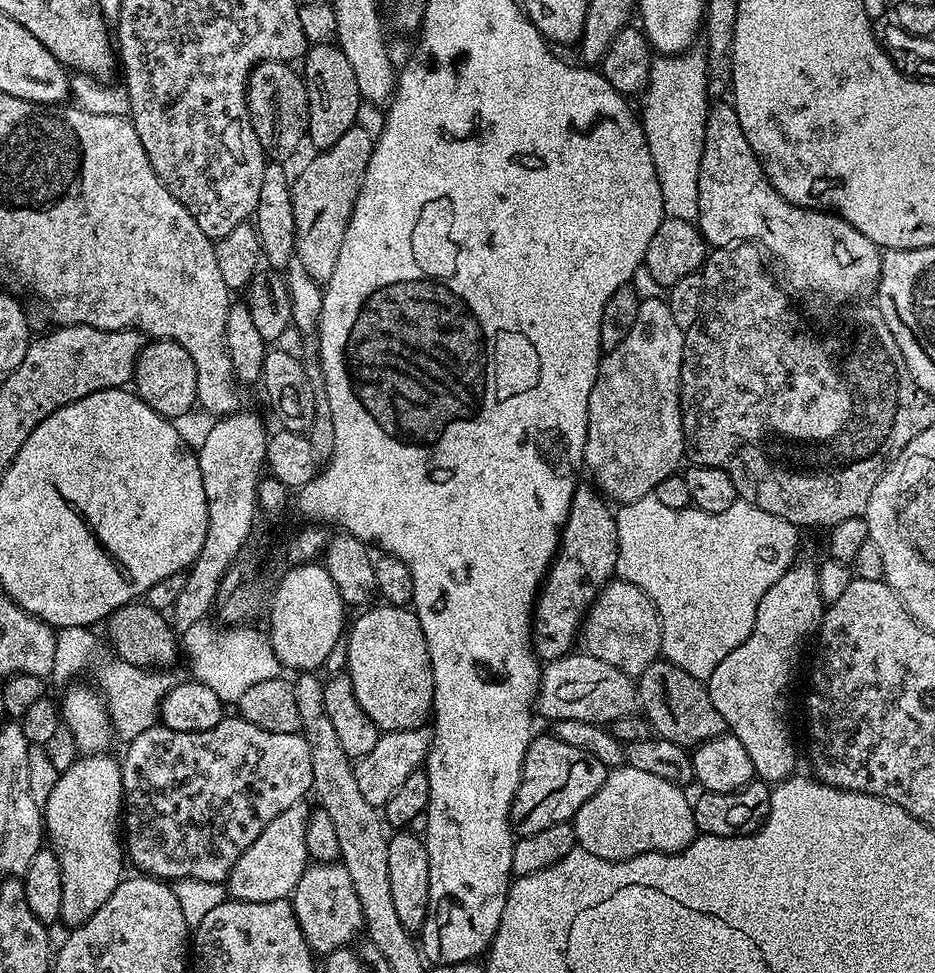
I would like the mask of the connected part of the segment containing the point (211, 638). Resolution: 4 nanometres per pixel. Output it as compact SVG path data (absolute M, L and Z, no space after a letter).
M204 620L194 622L194 626L183 629L182 652L188 655L188 664L192 667L191 679L210 686L214 694L225 702L239 702L242 694L255 686L257 682L275 680L281 675L282 666L274 654L272 639L267 631L249 626L236 626L231 630L215 628Z

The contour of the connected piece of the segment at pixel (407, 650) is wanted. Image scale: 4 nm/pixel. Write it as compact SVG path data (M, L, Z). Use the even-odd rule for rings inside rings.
M381 603L379 607L369 607L364 610L369 612L362 613L353 624L351 621L347 629L348 671L346 675L354 686L354 698L358 698L358 706L362 706L362 710L375 722L381 733L419 728L429 719L434 698L434 678L430 666L428 643L422 634L422 626L418 622L415 611L411 607L395 608L392 604L385 603Z

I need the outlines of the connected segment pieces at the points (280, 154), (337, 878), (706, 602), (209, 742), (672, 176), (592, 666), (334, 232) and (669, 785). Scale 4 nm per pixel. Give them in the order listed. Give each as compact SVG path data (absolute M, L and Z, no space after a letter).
M267 60L253 68L248 76L248 113L258 134L265 157L272 162L288 162L306 140L308 131L308 99L304 77L291 63Z
M309 863L302 878L298 878L298 886L291 894L290 903L313 953L327 954L335 948L351 945L351 940L359 932L361 935L364 928L362 906L358 902L358 894L354 894L354 882L350 882L350 874L343 863Z
M653 494L617 507L614 515L618 534L616 572L619 579L641 588L655 607L694 602L700 616L712 620L712 632L724 634L731 652L738 650L738 646L752 636L762 594L766 594L766 590L770 590L770 586L774 586L774 582L778 582L778 578L782 578L782 574L786 574L786 570L798 560L796 547L800 544L801 533L796 525L779 520L774 514L766 514L766 510L758 510L739 498L730 510L710 514L691 506L670 510L670 506L662 506Z
M238 714L225 715L218 726L210 726L210 730L198 730L187 732L186 730L170 730L163 726L157 726L138 734L138 738L127 741L128 748L122 755L120 765L120 777L124 787L124 806L122 809L122 828L126 833L126 856L129 861L137 864L141 873L165 882L178 880L201 880L202 882L214 882L224 884L228 879L230 870L238 862L238 858L282 814L282 810L290 810L290 806L301 803L304 795L312 792L312 779L314 769L310 762L310 746L306 738L300 732L290 734L274 734L270 730L262 730L262 726L254 726L254 722L246 722Z
M689 50L675 56L657 55L652 61L648 85L644 88L638 115L646 134L646 146L650 146L650 158L654 158L654 170L658 174L658 187L662 190L664 215L670 220L698 221L698 170L702 166L702 146L706 138L706 118L710 107L708 91L708 58L703 51Z
M569 654L547 661L540 673L540 690L536 693L535 707L548 722L574 718L601 726L637 711L636 686L633 677L622 674L614 666L587 654Z
M363 126L346 130L334 146L317 151L316 157L301 170L295 173L292 180L292 205L294 206L294 230L296 231L295 259L314 278L316 283L327 285L328 279L334 274L334 266L338 266L338 250L342 250L342 238L346 238L346 230L350 226L350 218L354 214L354 202L360 193L362 178L366 174L366 166L370 162L373 133L368 133Z
M627 766L613 768L602 782L602 786L572 817L570 823L576 832L576 843L579 851L588 852L603 860L629 860L647 852L683 852L688 848L698 833L692 800L685 789L674 782L666 782L666 778L658 778L658 774L646 774L643 770L634 770Z

